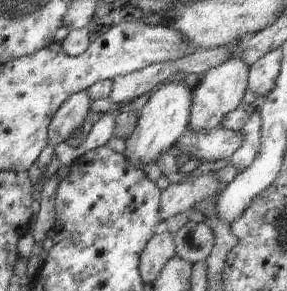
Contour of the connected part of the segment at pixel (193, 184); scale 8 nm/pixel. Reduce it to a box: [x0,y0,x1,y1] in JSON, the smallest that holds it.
[160,173,223,225]

